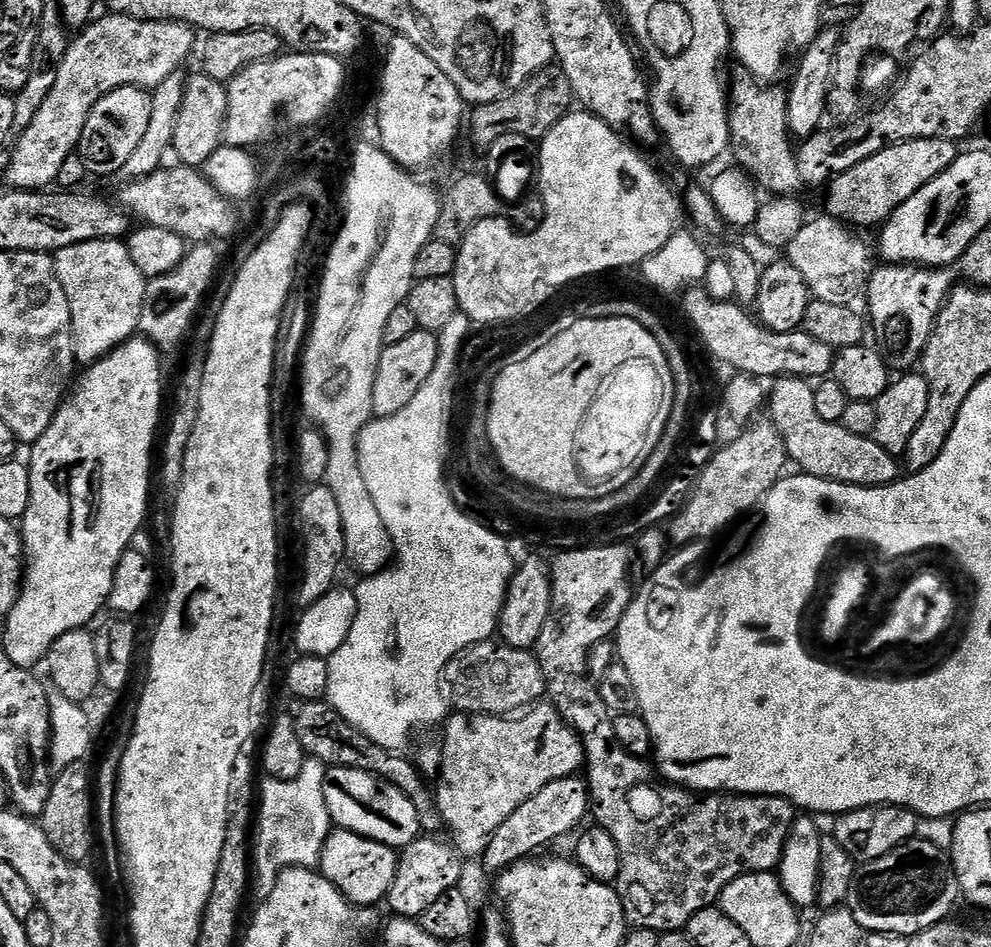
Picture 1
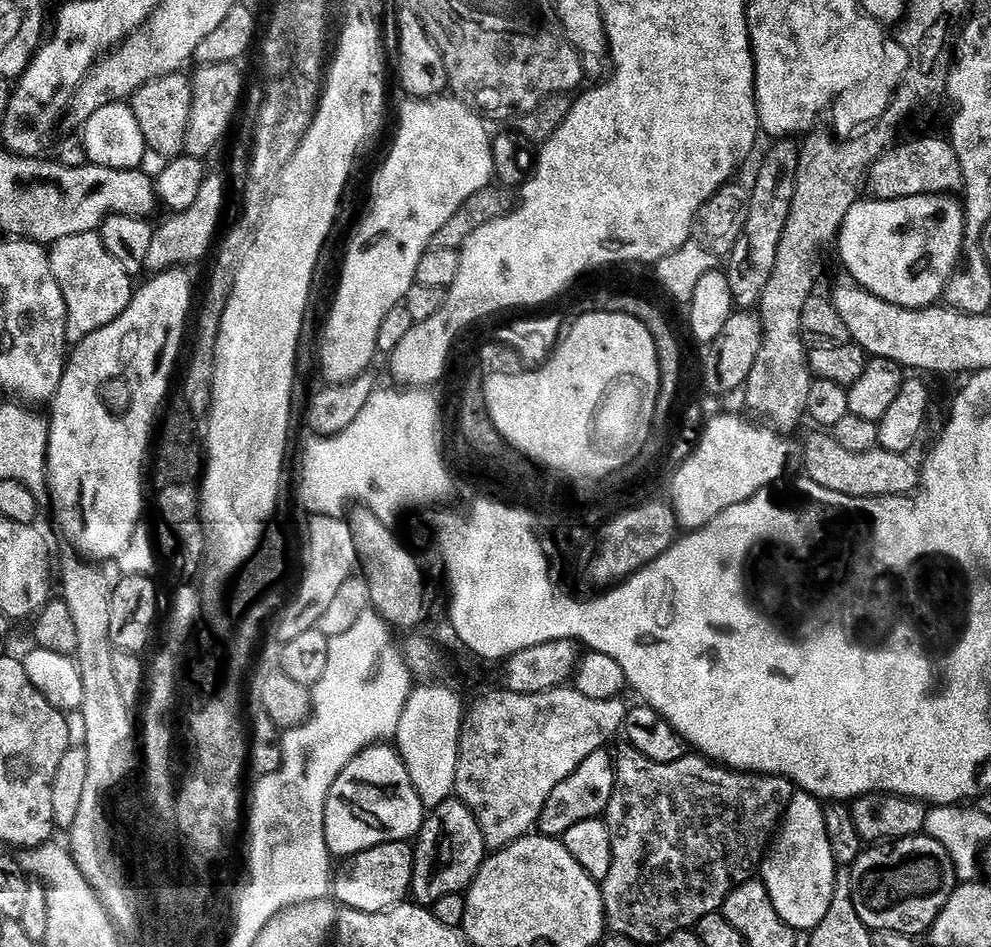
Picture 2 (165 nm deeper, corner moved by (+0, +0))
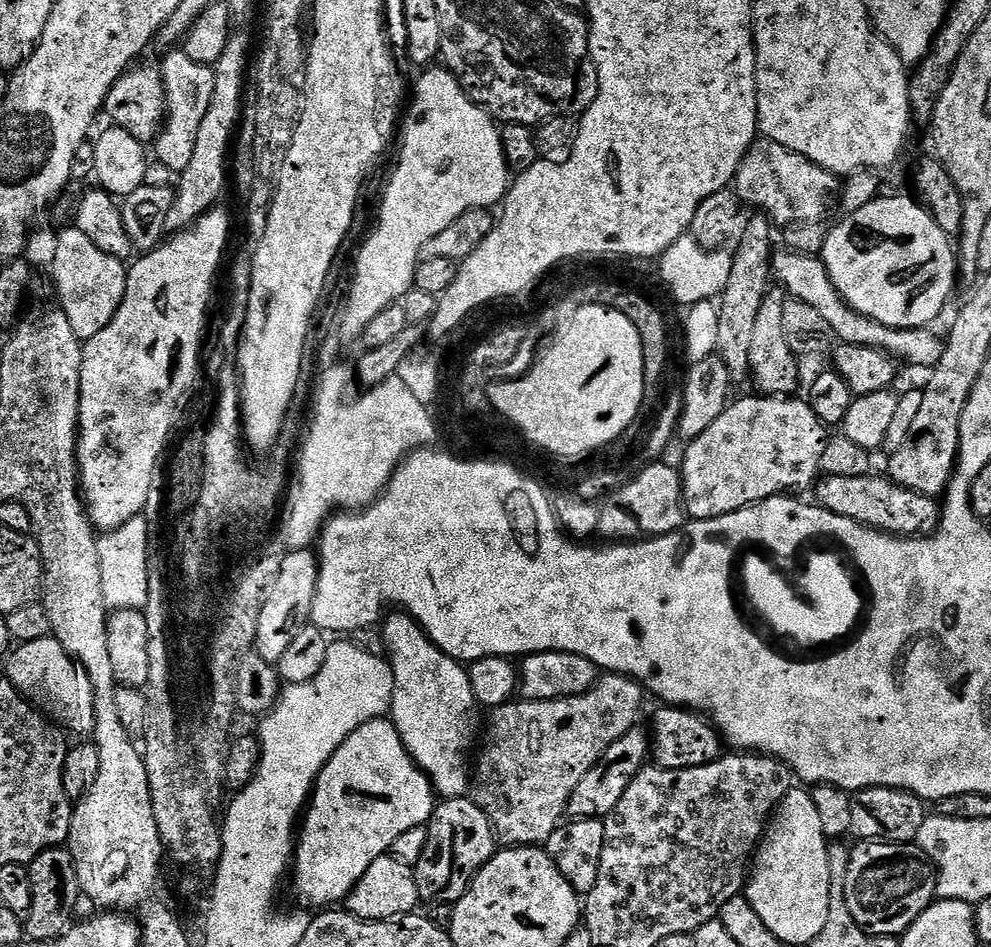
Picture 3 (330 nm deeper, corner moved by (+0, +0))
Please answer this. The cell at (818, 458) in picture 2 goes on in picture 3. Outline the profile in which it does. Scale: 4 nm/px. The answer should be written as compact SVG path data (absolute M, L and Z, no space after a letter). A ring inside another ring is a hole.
M825 475L825 480L815 485L815 499L840 516L850 516L861 524L893 534L928 534L937 527L942 508L933 497L905 487L887 475L872 475Z

